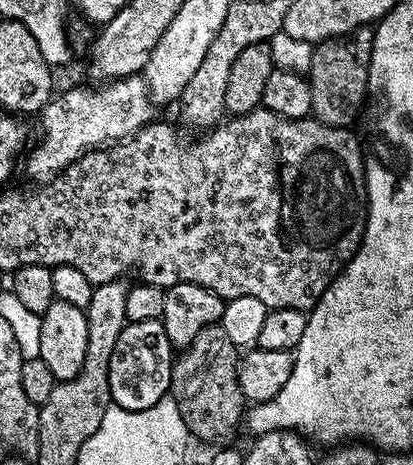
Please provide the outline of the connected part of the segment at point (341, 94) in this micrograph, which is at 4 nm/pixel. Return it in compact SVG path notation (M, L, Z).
M372 26L360 27L346 35L325 39L313 48L311 65L307 74L309 88L311 89L311 105L313 106L312 118L320 123L326 123L329 127L349 127L357 119L357 114L362 114L367 103L369 90L369 66L371 65L371 49L373 48Z

